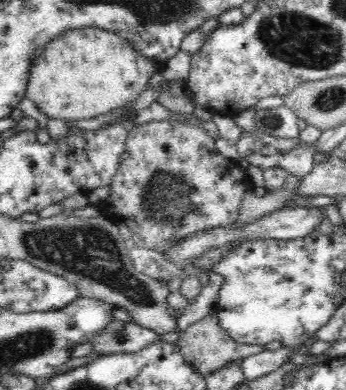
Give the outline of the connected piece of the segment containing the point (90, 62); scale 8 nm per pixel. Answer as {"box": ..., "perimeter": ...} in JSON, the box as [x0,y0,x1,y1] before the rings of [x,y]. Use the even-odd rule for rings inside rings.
{"box":[26,28,159,121],"perimeter":[[[76,28],[68,30],[41,49],[34,56],[26,88],[26,98],[36,104],[47,117],[74,121],[91,118],[118,107],[129,107],[147,89],[149,79],[159,70],[157,64],[138,53],[131,44],[115,33],[96,28]]]}

